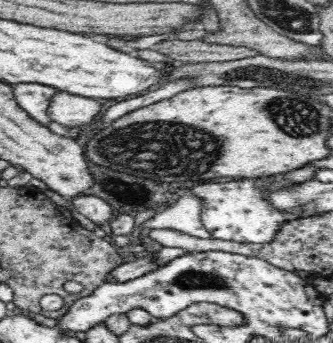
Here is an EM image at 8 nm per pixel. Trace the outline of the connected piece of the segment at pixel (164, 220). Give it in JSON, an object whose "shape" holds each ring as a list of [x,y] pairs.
{"shape":[[[194,193],[181,196],[172,206],[156,213],[140,227],[143,233],[158,228],[179,230],[198,238],[210,238],[211,234],[201,223],[203,198]]]}

